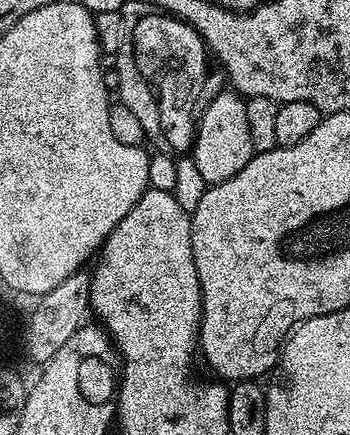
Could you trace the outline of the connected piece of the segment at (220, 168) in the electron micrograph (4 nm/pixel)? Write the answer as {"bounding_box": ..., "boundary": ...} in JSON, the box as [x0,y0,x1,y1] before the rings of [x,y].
{"bounding_box":[193,93,255,184],"boundary":[[[238,93],[219,94],[207,107],[202,110],[197,118],[195,127],[195,143],[193,147],[193,157],[197,164],[197,169],[201,171],[201,176],[205,176],[208,184],[224,182],[245,164],[255,154],[253,140],[249,140],[249,116],[245,116],[246,101]]]}

